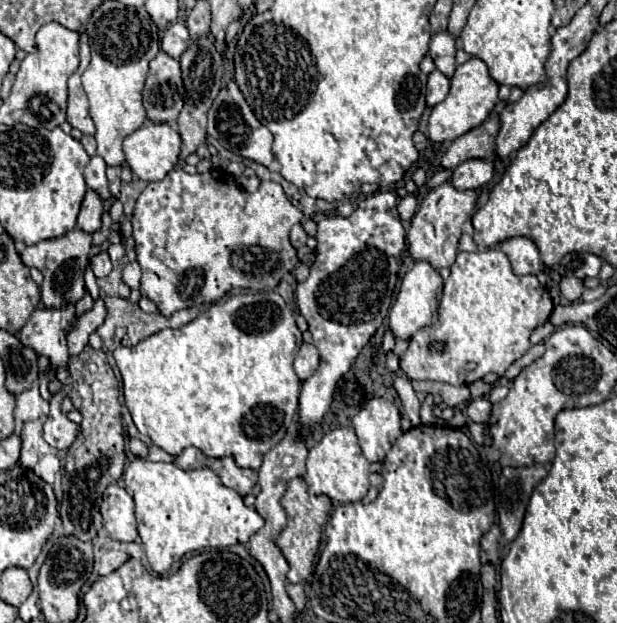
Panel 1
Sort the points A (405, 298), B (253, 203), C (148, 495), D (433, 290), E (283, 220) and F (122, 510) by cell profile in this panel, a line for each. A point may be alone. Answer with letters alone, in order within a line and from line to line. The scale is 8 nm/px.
A D
B E
C
F

